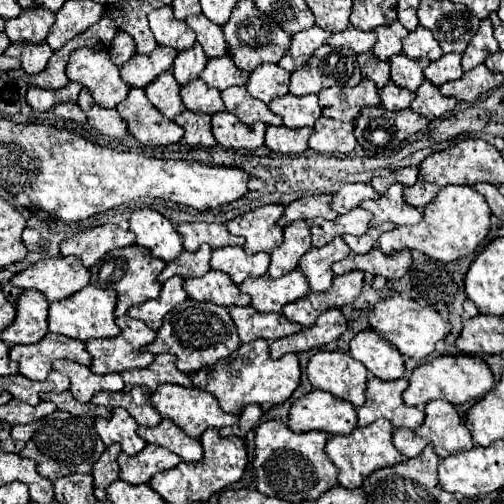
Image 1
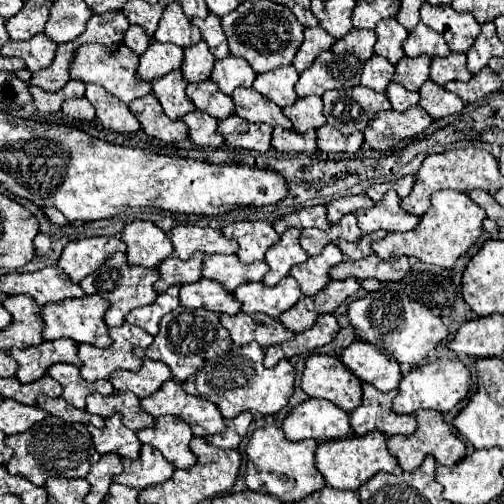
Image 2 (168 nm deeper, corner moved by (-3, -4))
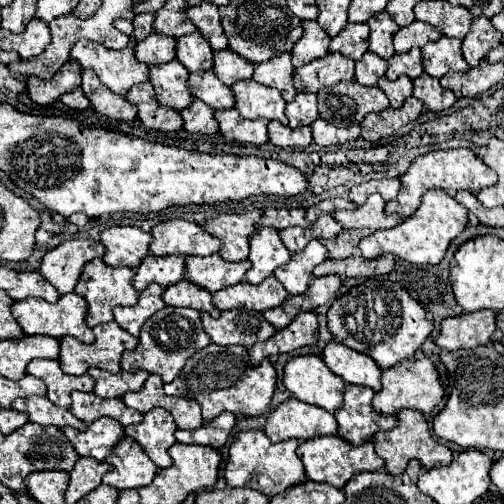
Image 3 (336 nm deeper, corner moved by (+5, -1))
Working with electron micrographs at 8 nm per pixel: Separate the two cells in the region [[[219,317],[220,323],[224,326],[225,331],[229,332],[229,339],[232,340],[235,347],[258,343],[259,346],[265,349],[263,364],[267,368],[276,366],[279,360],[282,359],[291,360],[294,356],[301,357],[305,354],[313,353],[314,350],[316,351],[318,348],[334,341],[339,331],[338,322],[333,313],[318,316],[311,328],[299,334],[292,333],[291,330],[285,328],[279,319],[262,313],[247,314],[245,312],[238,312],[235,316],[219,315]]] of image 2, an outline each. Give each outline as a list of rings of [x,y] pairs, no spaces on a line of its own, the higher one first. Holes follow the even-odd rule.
[[[238,312],[235,316],[219,315],[219,317],[235,347],[258,343],[263,349],[268,349],[270,346],[292,340],[295,335],[285,328],[279,319],[262,313]]]
[[[333,313],[318,316],[311,328],[295,334],[292,340],[265,349],[263,364],[267,368],[272,368],[278,364],[279,360],[291,360],[294,356],[301,357],[311,354],[314,350],[334,341],[338,331],[338,322]]]

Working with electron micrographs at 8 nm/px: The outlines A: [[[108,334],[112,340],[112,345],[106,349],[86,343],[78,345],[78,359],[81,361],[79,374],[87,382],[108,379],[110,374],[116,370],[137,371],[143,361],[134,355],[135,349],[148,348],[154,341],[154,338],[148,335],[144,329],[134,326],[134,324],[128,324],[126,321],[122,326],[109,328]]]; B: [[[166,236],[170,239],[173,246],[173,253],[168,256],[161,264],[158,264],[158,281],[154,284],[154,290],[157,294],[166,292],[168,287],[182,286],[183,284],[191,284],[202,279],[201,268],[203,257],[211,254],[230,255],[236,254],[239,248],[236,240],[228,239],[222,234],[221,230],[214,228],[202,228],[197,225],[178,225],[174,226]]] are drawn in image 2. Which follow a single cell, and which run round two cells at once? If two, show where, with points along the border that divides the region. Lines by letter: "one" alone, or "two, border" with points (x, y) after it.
A: one
B: two, border (173, 253), (181, 259), (186, 259), (196, 251), (199, 251), (203, 256)

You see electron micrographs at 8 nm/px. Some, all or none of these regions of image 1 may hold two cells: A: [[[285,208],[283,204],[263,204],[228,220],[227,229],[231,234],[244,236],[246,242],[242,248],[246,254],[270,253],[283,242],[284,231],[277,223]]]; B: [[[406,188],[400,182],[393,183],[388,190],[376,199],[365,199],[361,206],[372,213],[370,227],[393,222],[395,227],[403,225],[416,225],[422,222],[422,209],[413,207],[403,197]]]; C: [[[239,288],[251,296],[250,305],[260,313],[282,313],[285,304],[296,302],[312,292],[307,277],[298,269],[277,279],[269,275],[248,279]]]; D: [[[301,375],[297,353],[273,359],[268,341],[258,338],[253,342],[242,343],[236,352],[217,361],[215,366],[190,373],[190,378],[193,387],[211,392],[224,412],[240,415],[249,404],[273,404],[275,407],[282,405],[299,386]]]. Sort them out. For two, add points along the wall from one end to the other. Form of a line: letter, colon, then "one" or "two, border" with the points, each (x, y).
A: one
B: one
C: one
D: one

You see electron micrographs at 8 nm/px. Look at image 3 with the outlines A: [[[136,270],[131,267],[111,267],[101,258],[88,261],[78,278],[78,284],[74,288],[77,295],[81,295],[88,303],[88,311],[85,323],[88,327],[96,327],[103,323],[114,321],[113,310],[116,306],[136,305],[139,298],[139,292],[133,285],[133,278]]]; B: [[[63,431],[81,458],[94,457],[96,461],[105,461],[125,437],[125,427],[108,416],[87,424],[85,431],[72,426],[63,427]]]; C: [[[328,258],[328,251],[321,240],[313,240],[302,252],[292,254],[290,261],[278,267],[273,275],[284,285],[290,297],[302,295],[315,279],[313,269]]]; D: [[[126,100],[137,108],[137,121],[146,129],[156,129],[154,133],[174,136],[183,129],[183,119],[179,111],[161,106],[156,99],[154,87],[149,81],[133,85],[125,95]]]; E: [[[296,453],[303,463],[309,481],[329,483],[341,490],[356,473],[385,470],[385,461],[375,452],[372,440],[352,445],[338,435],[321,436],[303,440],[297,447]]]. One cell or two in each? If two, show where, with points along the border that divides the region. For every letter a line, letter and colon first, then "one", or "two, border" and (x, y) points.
A: one
B: one
C: one
D: one
E: one

